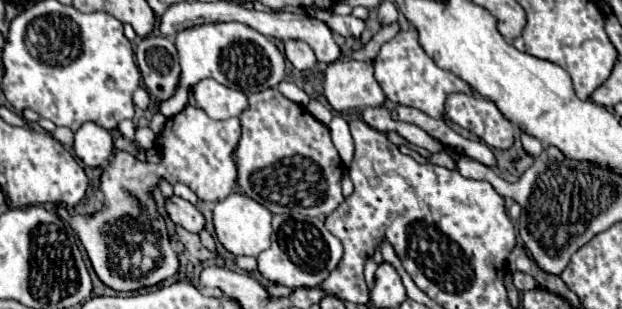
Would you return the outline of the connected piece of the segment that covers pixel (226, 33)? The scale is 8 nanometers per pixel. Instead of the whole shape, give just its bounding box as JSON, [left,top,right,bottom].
[160,23,286,117]

